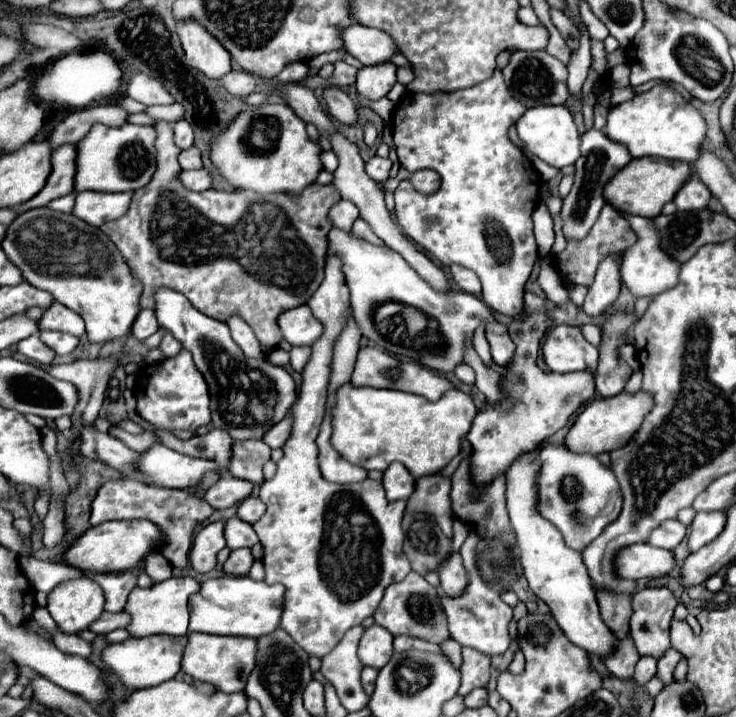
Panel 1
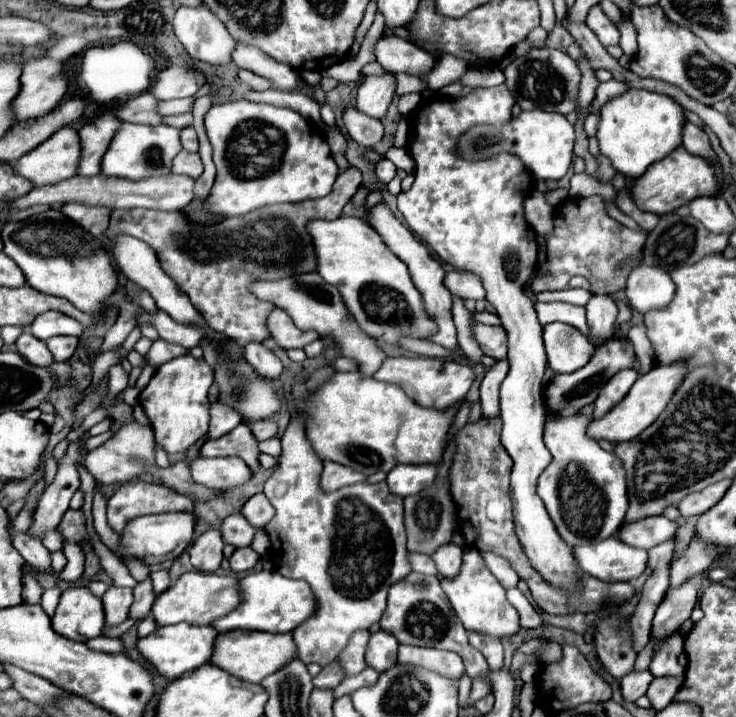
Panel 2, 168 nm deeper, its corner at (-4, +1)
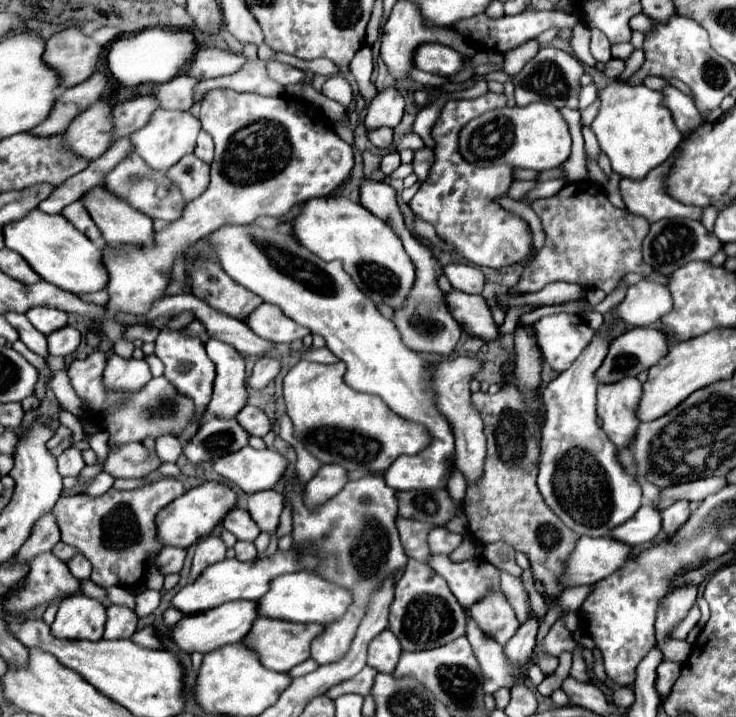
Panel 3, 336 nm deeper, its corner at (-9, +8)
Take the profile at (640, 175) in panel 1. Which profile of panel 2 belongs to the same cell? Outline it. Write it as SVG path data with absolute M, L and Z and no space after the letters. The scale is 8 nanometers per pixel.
M684 147L674 149L662 163L654 163L642 179L634 179L634 201L638 207L644 211L654 211L656 215L672 213L682 205L688 205L694 201L698 195L708 197L708 195L718 195L718 179L716 179L716 167L712 161L688 153Z

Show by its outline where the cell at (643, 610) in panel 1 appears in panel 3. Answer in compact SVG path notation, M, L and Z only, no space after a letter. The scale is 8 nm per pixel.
M671 660L659 664L659 668L657 668L657 692L659 692L659 696L665 696L671 692L675 680L679 678L679 672L681 672L681 664L675 664Z

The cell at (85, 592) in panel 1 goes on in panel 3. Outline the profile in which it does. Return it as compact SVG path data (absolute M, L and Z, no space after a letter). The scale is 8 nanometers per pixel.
M71 594L61 600L51 632L65 640L101 640L105 628L105 606L85 594Z

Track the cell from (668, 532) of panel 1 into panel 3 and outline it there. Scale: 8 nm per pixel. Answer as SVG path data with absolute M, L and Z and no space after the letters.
M645 502L633 518L629 518L625 524L617 526L615 532L611 532L611 536L619 542L625 542L629 546L639 546L645 542L651 542L659 530L661 530L663 518L661 518L661 510L655 508L653 504Z

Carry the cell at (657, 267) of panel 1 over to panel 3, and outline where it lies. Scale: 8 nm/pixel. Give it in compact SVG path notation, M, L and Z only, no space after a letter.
M645 278L627 288L627 296L617 306L615 316L633 326L649 326L659 320L659 316L665 316L671 310L671 304L669 286Z

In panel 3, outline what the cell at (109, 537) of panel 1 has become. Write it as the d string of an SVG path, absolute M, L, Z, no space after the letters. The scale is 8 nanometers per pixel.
M205 482L197 488L191 488L189 492L185 492L183 496L179 496L171 504L167 504L167 508L163 508L157 514L157 540L159 540L159 544L189 548L199 538L207 536L217 526L217 522L231 508L235 508L235 502L237 502L235 492L229 486L219 484L219 482Z

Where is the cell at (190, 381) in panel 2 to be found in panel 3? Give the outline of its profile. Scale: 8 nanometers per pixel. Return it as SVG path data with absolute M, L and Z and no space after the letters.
M161 330L155 342L155 356L165 364L165 376L171 384L175 384L175 390L187 398L191 398L195 402L195 416L191 420L191 424L187 424L185 432L175 434L175 438L181 444L187 444L195 432L199 430L203 416L205 416L205 408L211 400L211 392L213 392L213 380L215 380L215 364L209 360L205 346L199 342L199 338L187 338L183 336L179 330L171 332L171 330Z

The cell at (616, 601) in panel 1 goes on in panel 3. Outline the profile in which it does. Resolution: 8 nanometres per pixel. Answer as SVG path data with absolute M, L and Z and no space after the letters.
M513 384L503 386L497 394L487 394L487 392L475 392L471 396L475 408L479 408L479 414L483 416L485 424L485 436L487 436L487 460L485 460L485 470L483 476L475 484L467 484L465 492L465 516L469 520L469 534L477 538L481 544L491 544L491 542L507 542L519 552L525 552L529 562L531 562L531 572L537 582L541 582L543 590L547 596L557 598L565 588L561 584L563 568L567 562L567 556L573 552L575 542L579 536L571 532L553 512L543 504L543 498L537 490L537 464L539 464L539 428L523 408L521 396L515 390Z

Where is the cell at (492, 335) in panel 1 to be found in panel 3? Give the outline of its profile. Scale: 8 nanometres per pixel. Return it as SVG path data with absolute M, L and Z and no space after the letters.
M453 290L447 294L447 306L467 334L481 338L483 342L493 342L499 338L499 326L495 324L483 296Z

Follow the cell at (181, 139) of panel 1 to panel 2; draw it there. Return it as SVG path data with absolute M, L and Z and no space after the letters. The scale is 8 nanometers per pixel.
M186 127L186 129L182 129L182 145L184 145L186 151L190 151L190 153L198 153L198 137L196 137L194 127Z

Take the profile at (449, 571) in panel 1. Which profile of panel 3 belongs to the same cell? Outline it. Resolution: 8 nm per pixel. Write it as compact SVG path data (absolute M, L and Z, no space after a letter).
M433 528L429 532L429 548L433 554L449 556L463 542L463 538L463 534L455 534L447 528Z

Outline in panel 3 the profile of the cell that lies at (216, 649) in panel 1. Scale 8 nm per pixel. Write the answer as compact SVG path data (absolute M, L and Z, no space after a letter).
M257 616L255 624L251 626L251 632L247 632L247 640L243 644L261 658L265 668L269 668L273 672L289 672L293 666L297 666L309 658L309 644L321 630L323 630L321 624L293 624L293 622Z

